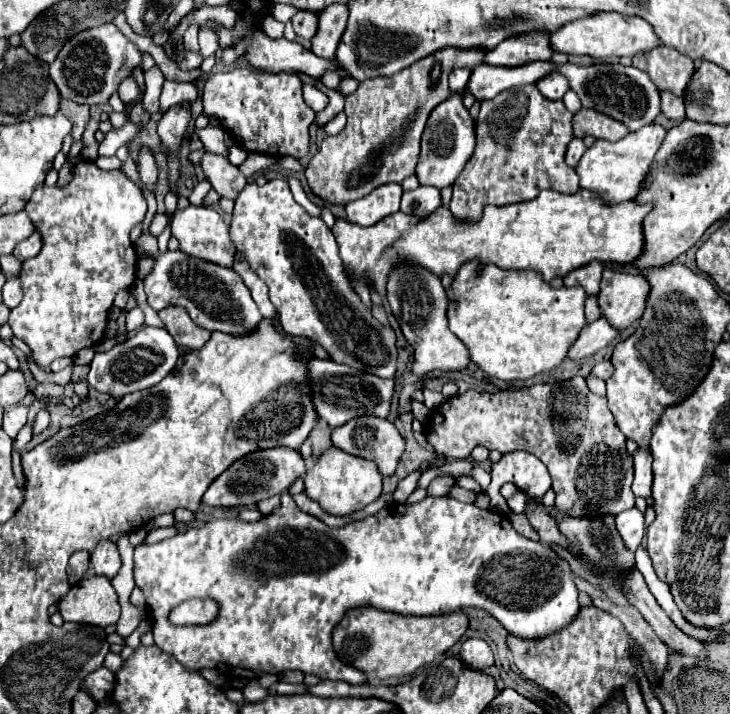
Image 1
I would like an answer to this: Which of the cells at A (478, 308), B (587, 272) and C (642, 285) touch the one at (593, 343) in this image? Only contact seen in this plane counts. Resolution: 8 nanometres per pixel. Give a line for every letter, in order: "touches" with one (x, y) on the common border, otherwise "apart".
A: touches (575, 340)
B: apart
C: touches (610, 323)

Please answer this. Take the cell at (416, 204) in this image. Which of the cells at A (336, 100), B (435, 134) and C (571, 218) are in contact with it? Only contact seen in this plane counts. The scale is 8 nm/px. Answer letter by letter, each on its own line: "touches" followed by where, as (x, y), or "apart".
A: apart
B: touches (431, 186)
C: touches (417, 216)

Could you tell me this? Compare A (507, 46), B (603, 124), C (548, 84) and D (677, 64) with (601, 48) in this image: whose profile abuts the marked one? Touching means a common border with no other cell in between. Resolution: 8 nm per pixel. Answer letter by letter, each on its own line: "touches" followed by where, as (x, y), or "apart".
A: touches (550, 43)
B: apart
C: apart
D: touches (646, 52)

